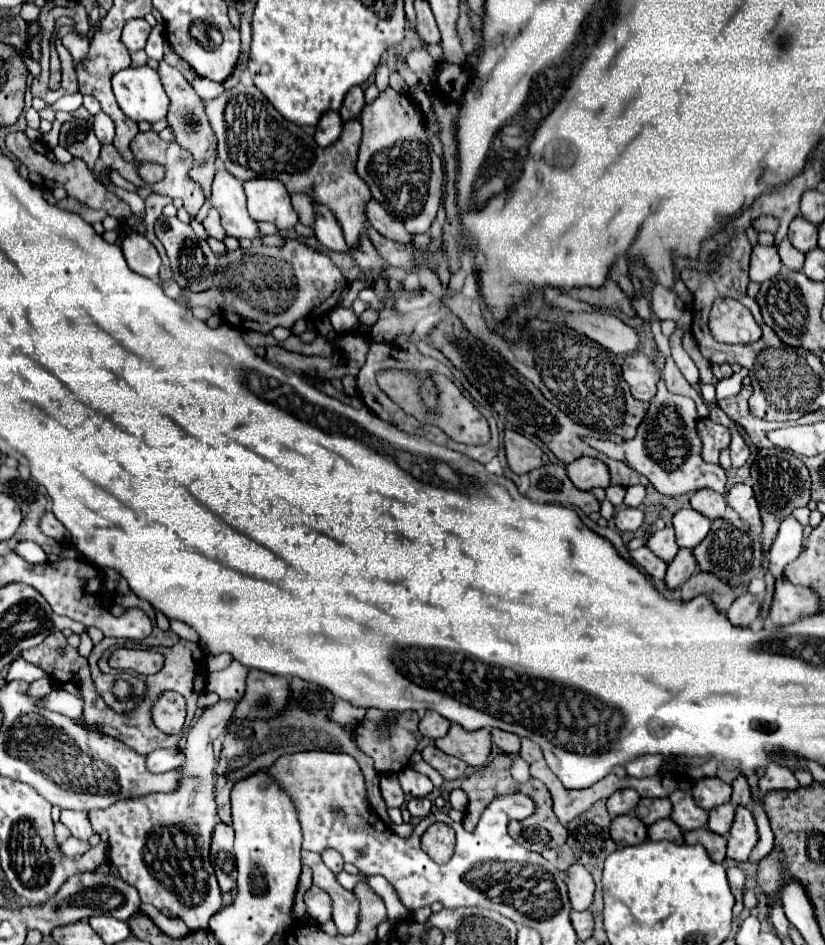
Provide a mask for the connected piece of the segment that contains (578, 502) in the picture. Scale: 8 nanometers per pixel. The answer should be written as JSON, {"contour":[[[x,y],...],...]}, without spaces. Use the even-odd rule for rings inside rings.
{"contour":[[[545,464],[531,470],[529,490],[525,492],[525,496],[535,502],[579,508],[585,514],[599,512],[599,502],[595,500],[595,496],[591,492],[575,490],[565,468],[559,464]]]}

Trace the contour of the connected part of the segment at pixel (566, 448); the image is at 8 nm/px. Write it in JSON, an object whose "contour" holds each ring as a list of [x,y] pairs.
{"contour":[[[445,316],[443,320],[439,320],[437,326],[431,328],[429,338],[431,338],[433,348],[437,348],[443,356],[447,356],[451,360],[451,364],[459,372],[463,372],[467,376],[467,380],[483,394],[483,398],[487,398],[489,404],[495,404],[497,414],[501,414],[509,424],[513,424],[521,432],[525,432],[529,436],[537,436],[563,464],[569,464],[581,456],[591,456],[591,458],[597,458],[603,464],[607,464],[607,468],[611,472],[611,484],[625,486],[625,488],[635,486],[635,484],[643,484],[643,486],[649,484],[639,472],[629,468],[625,462],[611,460],[605,454],[601,454],[601,452],[589,448],[585,442],[581,442],[579,436],[589,434],[589,430],[583,428],[581,424],[575,424],[565,412],[559,412],[559,408],[555,404],[551,404],[537,390],[537,386],[533,382],[529,382],[525,376],[521,376],[513,366],[509,366],[495,350],[491,350],[489,346],[485,348],[485,344],[479,338],[475,338],[457,316]]]}

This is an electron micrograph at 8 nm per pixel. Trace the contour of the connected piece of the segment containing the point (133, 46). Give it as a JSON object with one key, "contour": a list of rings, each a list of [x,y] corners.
{"contour":[[[143,18],[127,20],[127,24],[123,28],[123,44],[129,48],[129,52],[143,50],[147,44],[149,32],[151,32],[151,26]]]}

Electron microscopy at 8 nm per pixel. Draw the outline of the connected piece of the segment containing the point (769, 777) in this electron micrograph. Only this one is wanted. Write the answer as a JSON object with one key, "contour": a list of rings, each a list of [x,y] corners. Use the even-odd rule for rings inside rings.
{"contour":[[[771,762],[767,766],[765,776],[759,780],[759,788],[763,794],[767,794],[769,790],[791,790],[791,788],[799,788],[797,778],[793,776],[793,772],[787,766],[775,764]]]}

